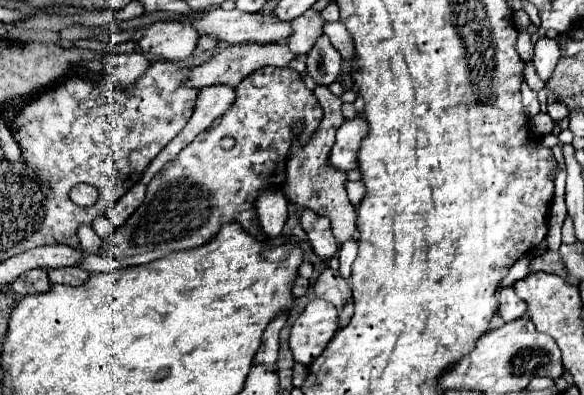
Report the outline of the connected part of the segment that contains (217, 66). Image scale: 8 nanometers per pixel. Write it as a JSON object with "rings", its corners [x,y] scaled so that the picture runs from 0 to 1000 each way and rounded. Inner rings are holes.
{"rings":[[[409,109],[409,114],[396,114],[389,124],[382,124],[375,139],[361,144],[358,154],[334,165],[324,175],[324,190],[317,200],[320,220],[330,225],[344,225],[354,215],[392,215],[392,220],[406,220],[423,190],[430,190],[433,180],[454,170],[454,165],[467,165],[467,170],[491,170],[495,154],[505,139],[498,139],[498,129],[491,124],[488,109]]]}

